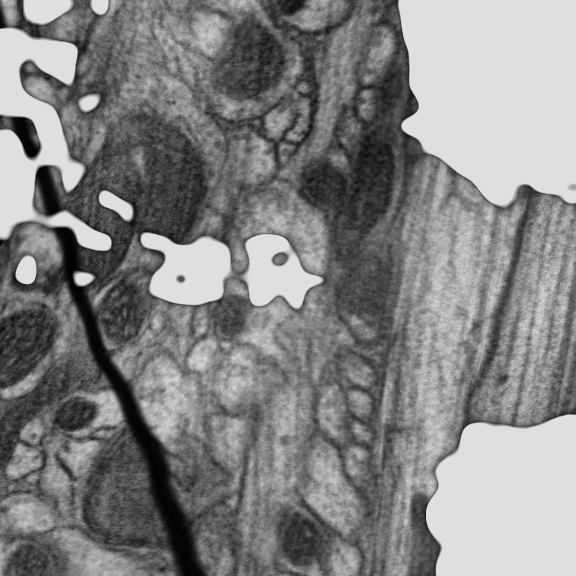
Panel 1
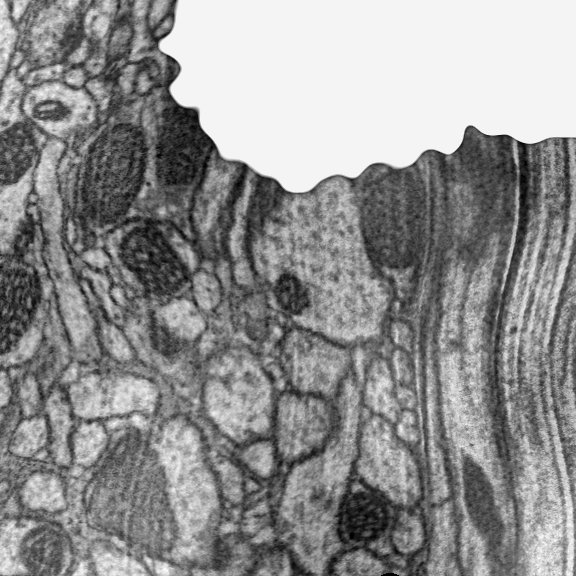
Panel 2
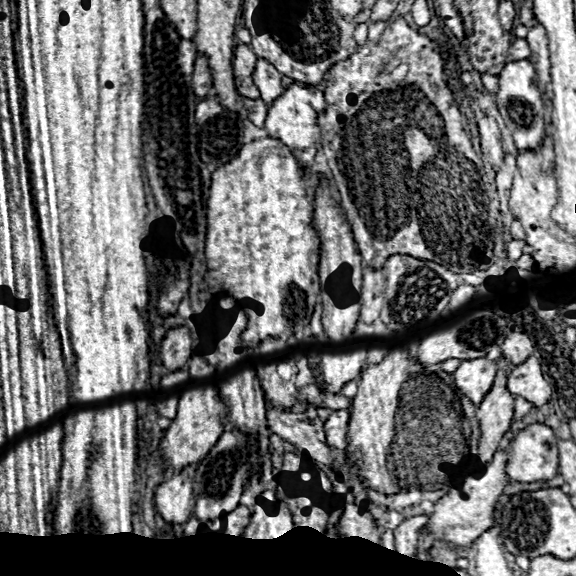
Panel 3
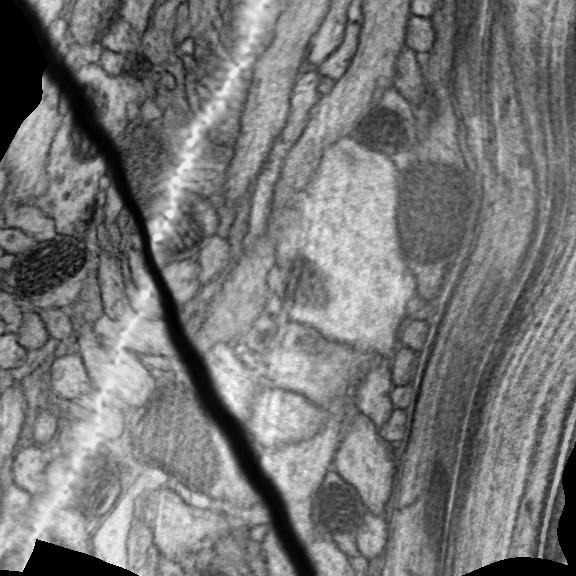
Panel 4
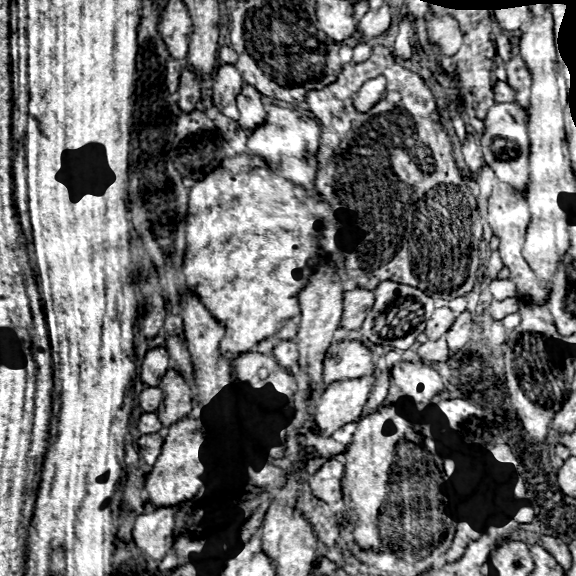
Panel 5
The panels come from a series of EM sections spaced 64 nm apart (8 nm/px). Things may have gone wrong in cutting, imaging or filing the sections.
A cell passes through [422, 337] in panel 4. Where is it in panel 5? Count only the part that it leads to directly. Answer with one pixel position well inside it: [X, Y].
[153, 366]

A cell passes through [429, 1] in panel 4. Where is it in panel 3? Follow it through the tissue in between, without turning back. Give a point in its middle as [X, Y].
[176, 2]

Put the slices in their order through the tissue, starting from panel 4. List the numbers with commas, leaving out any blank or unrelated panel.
4, 2, 1, 3, 5

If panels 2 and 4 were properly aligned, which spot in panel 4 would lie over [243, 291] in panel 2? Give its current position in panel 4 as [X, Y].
[248, 258]

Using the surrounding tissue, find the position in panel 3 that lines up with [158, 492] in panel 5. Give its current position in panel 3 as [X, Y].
[183, 448]

